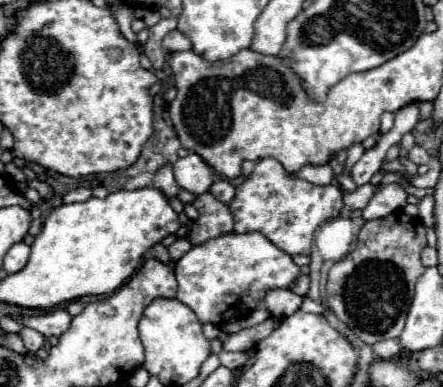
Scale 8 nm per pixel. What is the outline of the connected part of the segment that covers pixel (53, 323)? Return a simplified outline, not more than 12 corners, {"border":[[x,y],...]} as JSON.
{"border":[[55,309],[39,317],[17,317],[45,337],[61,337],[71,315]]}

